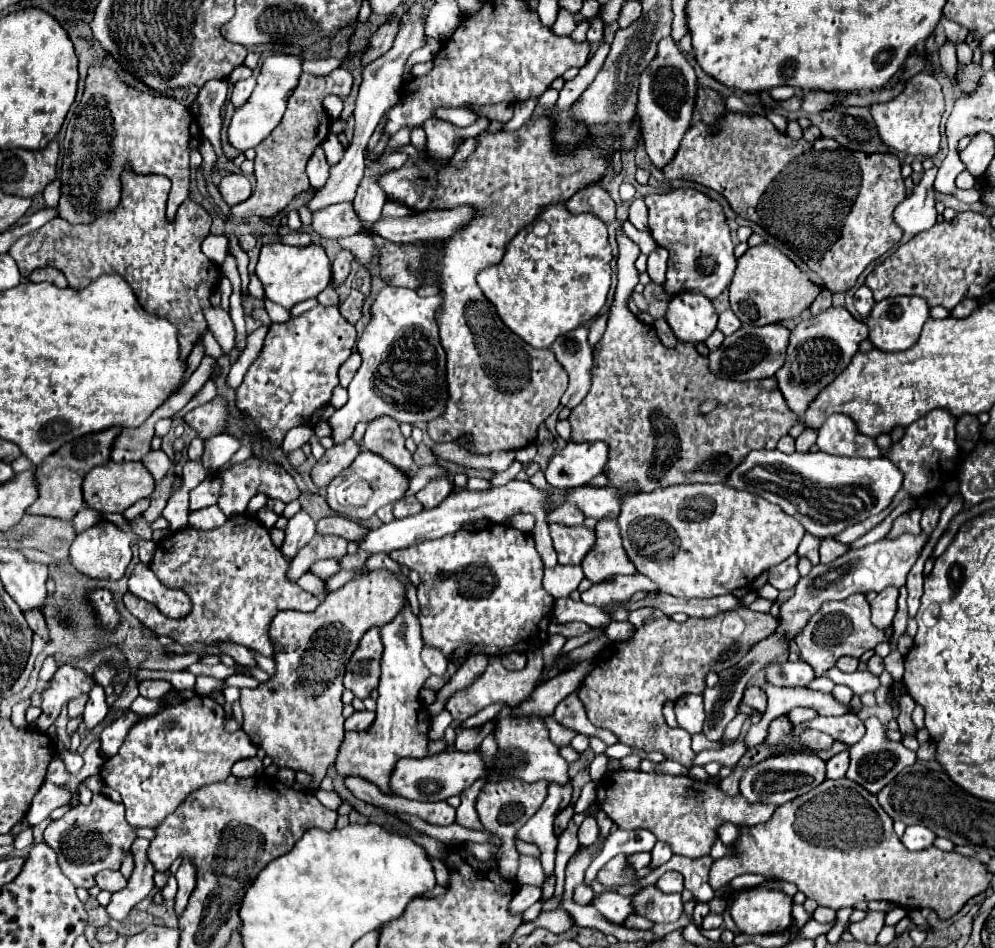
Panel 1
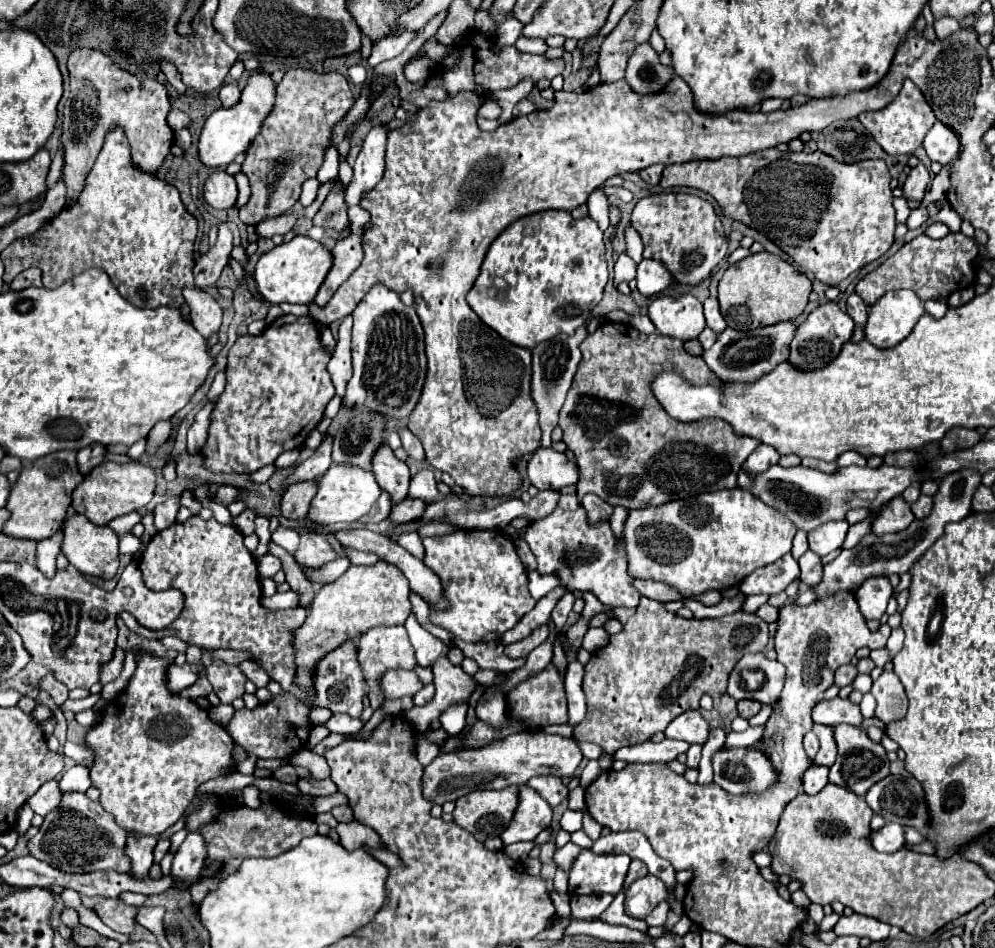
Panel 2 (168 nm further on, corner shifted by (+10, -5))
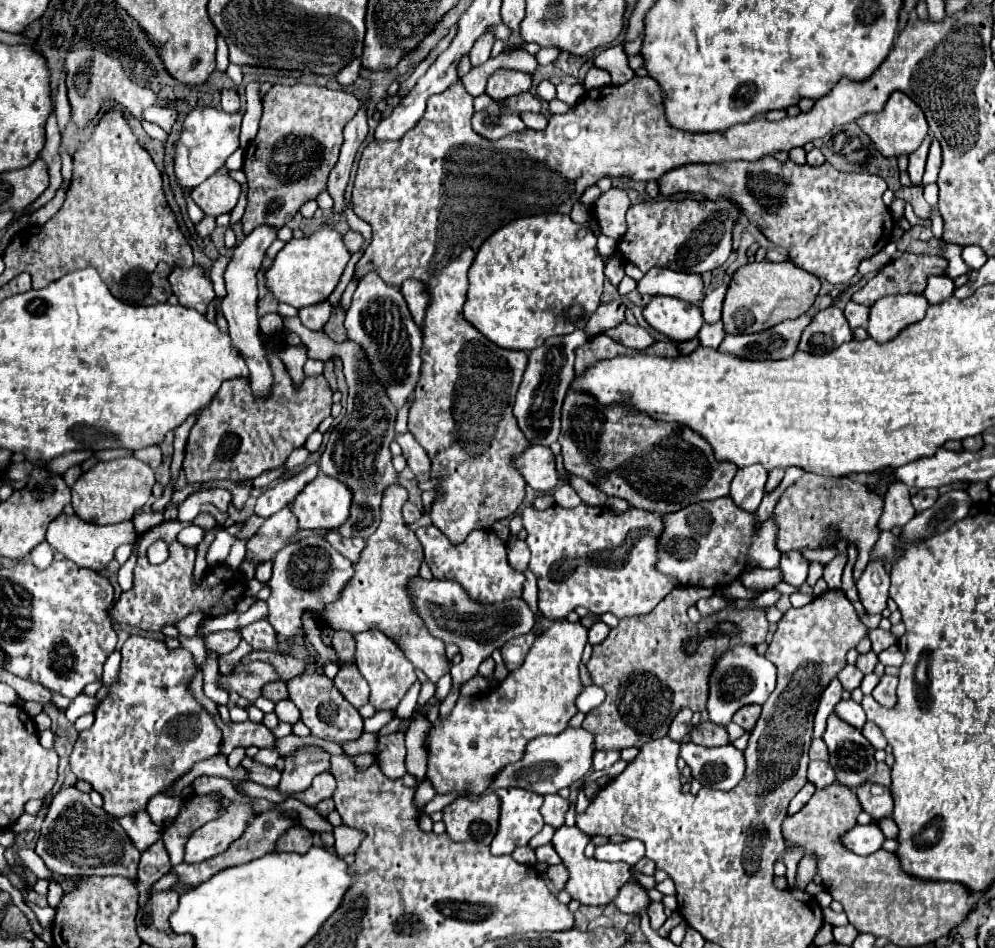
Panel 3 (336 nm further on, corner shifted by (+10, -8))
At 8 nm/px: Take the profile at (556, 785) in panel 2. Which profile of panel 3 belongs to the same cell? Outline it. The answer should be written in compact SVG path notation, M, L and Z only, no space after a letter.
M544 795L544 803L540 807L540 813L544 817L544 823L552 827L560 827L564 823L564 815L568 811L570 801L562 799L560 795Z

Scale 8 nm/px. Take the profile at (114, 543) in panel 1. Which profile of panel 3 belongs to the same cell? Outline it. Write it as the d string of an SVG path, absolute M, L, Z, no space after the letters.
M62 513L50 523L46 541L50 543L50 547L54 551L62 553L66 559L74 561L78 567L86 567L92 571L104 571L108 567L108 563L114 559L114 551L118 549L118 545L134 543L136 535L138 533L136 533L132 521L122 521L116 525L94 525L94 523L82 521L76 515L68 517Z

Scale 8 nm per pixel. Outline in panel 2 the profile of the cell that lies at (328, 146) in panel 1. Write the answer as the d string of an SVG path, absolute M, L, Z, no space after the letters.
M332 148L332 150L328 150L328 154L326 154L326 160L324 160L324 164L322 164L322 168L320 168L320 172L318 172L318 182L320 184L324 184L324 182L328 182L328 180L334 180L334 178L338 178L338 154L336 154L336 150Z

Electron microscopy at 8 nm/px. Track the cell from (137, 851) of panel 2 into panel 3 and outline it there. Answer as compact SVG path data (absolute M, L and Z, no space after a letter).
M138 813L138 815L132 815L132 817L122 817L118 819L120 825L124 827L124 831L128 833L128 837L132 839L132 843L136 845L136 849L140 853L144 853L148 847L152 847L158 839L160 839L160 833L162 829L156 827L150 819L148 813Z

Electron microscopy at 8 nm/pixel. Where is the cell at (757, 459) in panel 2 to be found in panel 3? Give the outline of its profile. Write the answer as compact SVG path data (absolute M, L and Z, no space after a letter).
M748 465L744 469L738 469L732 481L730 497L738 507L746 511L756 511L766 493L766 479L768 471L762 465Z

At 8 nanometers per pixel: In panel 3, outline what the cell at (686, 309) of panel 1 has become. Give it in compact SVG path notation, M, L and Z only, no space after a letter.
M662 295L652 297L652 301L644 307L644 319L650 327L670 337L674 343L694 339L704 325L698 305Z

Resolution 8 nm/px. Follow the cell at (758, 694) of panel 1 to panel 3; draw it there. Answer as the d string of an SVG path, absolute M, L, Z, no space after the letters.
M744 705L742 709L738 709L738 711L734 713L732 721L734 721L736 725L740 725L742 729L750 731L750 729L756 725L758 717L760 717L760 709L762 709L760 705Z

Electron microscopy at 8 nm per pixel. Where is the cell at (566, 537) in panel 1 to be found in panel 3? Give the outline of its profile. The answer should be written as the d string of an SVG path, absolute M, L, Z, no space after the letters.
M584 503L574 509L550 507L546 511L538 511L530 505L524 509L522 519L528 533L526 543L532 551L530 571L538 579L538 607L548 621L564 619L578 605L586 607L596 615L610 611L618 619L644 615L678 585L676 579L662 575L654 569L656 537L662 531L662 517L654 513L642 509L628 509L622 515L614 515L606 507L590 507Z

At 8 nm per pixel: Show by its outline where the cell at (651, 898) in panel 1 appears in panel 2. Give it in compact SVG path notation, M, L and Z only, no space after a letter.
M660 902L650 914L648 914L648 918L646 918L646 924L648 926L664 926L664 922L666 922L666 916L668 916L668 904L666 902Z

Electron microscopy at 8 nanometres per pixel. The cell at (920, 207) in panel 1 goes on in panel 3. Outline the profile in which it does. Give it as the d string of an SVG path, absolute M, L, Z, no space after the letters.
M928 135L922 145L910 153L910 163L908 163L908 175L910 175L910 181L912 185L922 185L922 175L924 175L924 167L926 167L926 155L928 155L928 147L930 147L930 141L932 141L932 135Z

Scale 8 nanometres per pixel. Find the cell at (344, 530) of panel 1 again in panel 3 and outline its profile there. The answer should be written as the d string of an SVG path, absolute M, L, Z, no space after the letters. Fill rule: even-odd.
M420 575L412 577L408 581L408 595L416 609L416 613L426 623L430 635L442 639L444 643L456 643L462 653L462 663L450 669L450 675L454 679L452 693L442 701L440 705L440 719L448 717L448 713L454 709L458 699L458 687L472 679L478 673L478 665L492 655L496 647L502 647L506 641L510 641L516 635L524 635L534 625L534 615L524 599L512 599L496 605L482 605L472 601L462 587L456 581L450 579L422 579ZM490 619L490 621L488 621Z

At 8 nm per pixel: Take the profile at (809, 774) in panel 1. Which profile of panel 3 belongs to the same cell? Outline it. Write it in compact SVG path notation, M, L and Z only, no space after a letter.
M682 743L680 757L694 771L694 779L698 779L704 787L730 791L744 779L744 753L732 743L712 749Z

